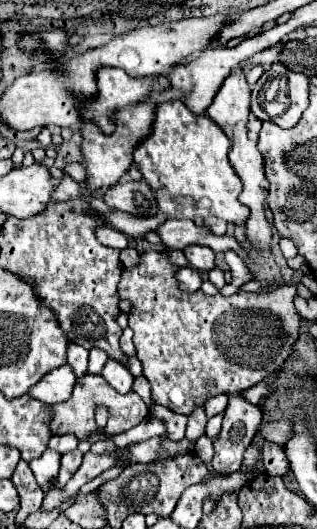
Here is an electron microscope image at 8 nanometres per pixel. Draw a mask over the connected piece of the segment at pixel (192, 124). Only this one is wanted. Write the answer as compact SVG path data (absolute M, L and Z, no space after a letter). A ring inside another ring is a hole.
M165 102L157 106L151 136L135 148L133 156L161 212L177 218L217 216L239 226L245 224L249 210L239 202L243 184L229 166L227 152L229 138L207 114L195 116L183 102ZM201 198L205 198L205 202L199 202Z

